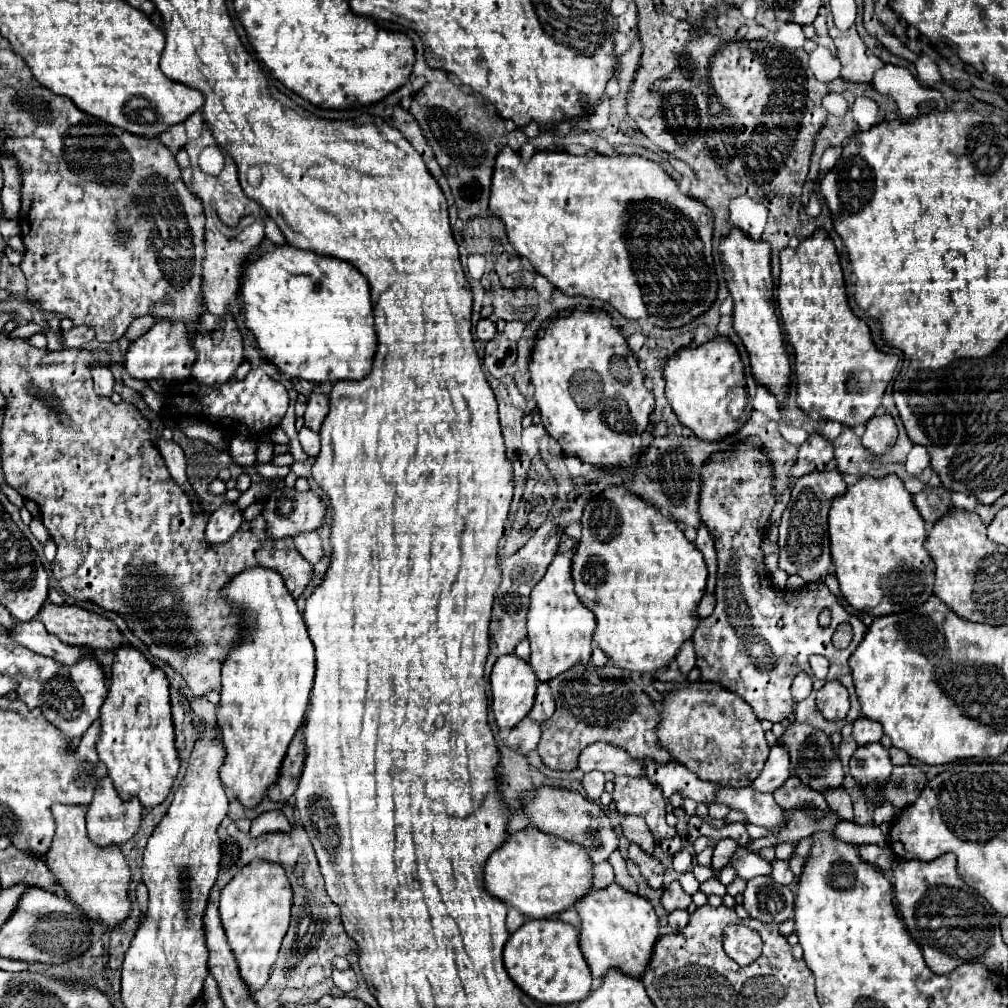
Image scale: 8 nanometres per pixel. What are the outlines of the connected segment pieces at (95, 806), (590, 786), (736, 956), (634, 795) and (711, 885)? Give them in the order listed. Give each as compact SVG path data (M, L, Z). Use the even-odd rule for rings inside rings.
M105 776L95 786L93 800L87 806L87 834L99 846L113 846L113 844L119 846L121 842L127 842L137 832L139 820L141 820L141 810L143 810L143 806L141 806L141 802L137 802L137 798L123 800L117 794L111 778Z
M589 772L583 776L583 788L591 800L599 800L599 796L603 794L603 786L605 786L605 774Z
M723 934L725 952L741 966L751 964L761 954L759 934Z
M619 776L614 779L613 801L617 812L635 814L643 818L657 844L661 840L673 838L676 828L666 822L666 799L659 786L653 786L649 778Z
M709 878L709 880L705 880L703 884L701 884L701 888L699 888L703 894L707 894L707 896L711 896L711 894L717 894L717 896L725 896L727 892L725 892L725 886L717 880L717 878Z

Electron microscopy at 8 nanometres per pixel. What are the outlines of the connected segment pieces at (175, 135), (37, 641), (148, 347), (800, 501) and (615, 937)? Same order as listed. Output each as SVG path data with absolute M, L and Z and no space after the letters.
M171 126L169 130L165 130L165 134L159 134L159 140L165 142L165 146L173 154L177 154L177 150L187 144L187 134L185 134L183 126Z
M33 618L33 622L15 622L13 630L9 630L9 640L37 654L51 656L61 664L73 664L81 656L81 650L77 646L69 646L53 638L53 634L45 630L39 618Z
M159 320L149 332L129 344L125 356L125 370L137 380L163 378L171 384L183 384L191 376L191 364L195 362L195 352L189 344L189 334L185 330L187 328L181 322Z
M823 470L821 474L805 474L797 478L791 490L791 500L783 518L779 522L779 568L787 574L799 574L805 582L823 580L827 576L831 556L829 556L829 534L827 534L827 512L831 500L837 494L843 494L847 484L843 482L841 472Z
M613 882L599 890L591 888L575 902L575 910L581 918L579 944L593 972L593 978L603 978L609 968L619 968L631 976L643 974L645 966L649 964L653 944L659 936L659 918L649 900L627 892L617 882Z

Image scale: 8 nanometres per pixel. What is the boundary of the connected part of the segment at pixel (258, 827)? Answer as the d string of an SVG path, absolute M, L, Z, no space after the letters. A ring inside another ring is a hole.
M279 810L263 812L251 824L253 836L261 836L261 834L267 834L267 832L289 832L289 830L291 830L291 824L283 816L283 812L279 812Z

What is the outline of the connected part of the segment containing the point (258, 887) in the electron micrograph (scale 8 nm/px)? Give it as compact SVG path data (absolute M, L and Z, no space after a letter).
M253 860L249 862L223 890L221 890L221 900L219 900L219 914L221 914L221 924L227 934L229 946L233 950L233 956L239 966L239 976L247 984L249 992L255 992L265 986L269 980L269 970L275 964L281 940L289 928L291 920L291 886L285 876L285 870L281 864L265 862L265 860Z

